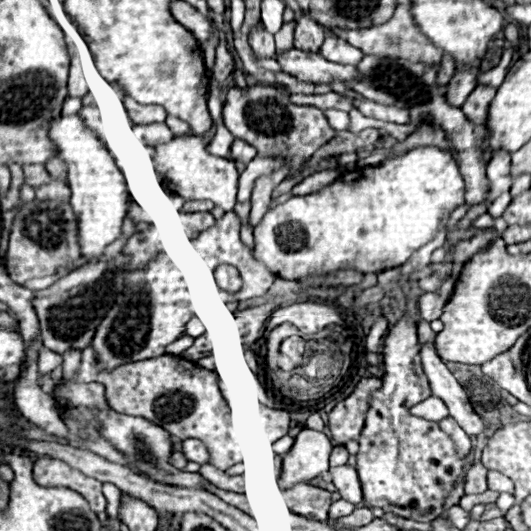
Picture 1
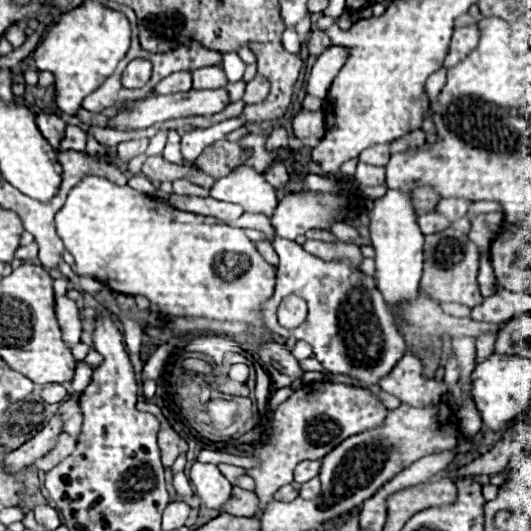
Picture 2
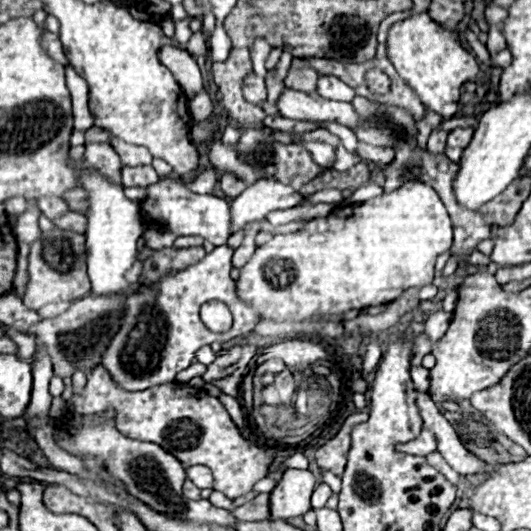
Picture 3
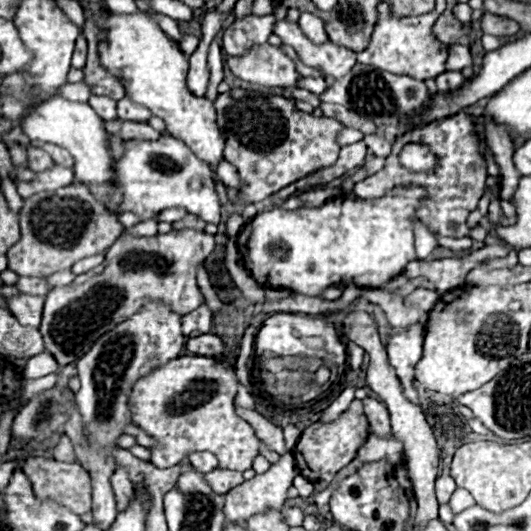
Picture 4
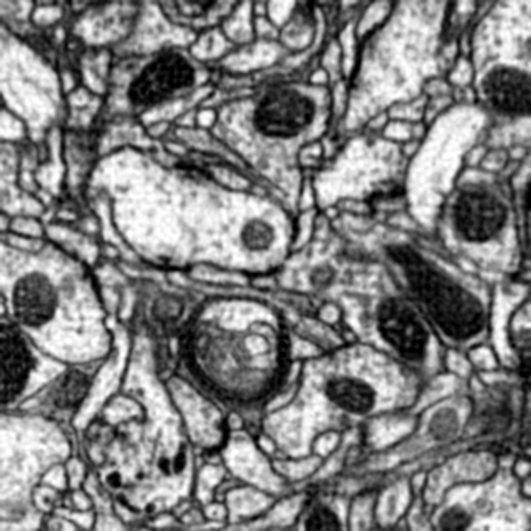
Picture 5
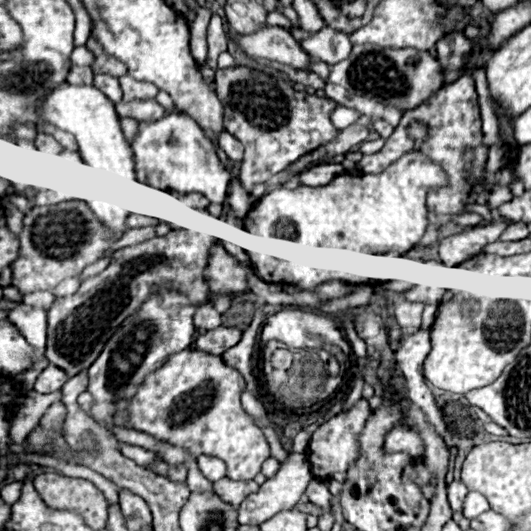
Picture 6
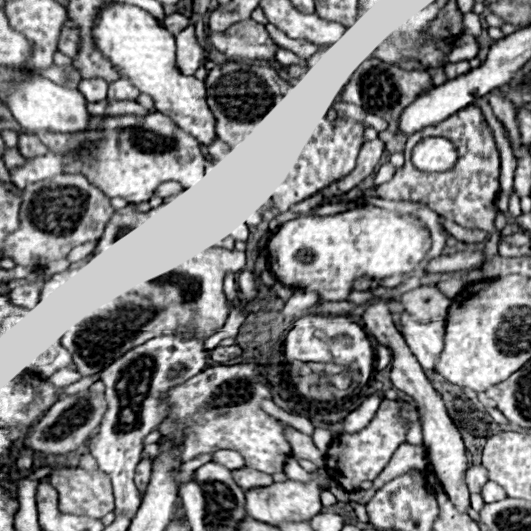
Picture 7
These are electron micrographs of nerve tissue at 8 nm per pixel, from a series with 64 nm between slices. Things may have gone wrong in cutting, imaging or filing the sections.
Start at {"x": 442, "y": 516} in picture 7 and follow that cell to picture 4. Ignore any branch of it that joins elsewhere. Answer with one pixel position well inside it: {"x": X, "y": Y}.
{"x": 435, "y": 529}

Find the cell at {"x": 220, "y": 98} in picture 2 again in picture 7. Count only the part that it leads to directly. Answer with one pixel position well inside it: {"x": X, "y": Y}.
{"x": 240, "y": 43}

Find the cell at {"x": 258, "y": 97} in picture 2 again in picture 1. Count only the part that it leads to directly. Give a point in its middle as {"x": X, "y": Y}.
{"x": 262, "y": 43}

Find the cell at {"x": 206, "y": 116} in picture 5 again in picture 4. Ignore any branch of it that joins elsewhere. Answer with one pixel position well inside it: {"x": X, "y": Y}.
{"x": 347, "y": 138}

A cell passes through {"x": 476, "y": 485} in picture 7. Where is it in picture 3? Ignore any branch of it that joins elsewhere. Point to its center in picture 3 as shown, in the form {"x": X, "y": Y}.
{"x": 460, "y": 522}

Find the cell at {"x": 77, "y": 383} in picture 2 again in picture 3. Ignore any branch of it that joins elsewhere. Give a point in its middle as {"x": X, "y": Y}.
{"x": 421, "y": 377}

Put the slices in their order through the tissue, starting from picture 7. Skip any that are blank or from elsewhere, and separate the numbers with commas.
7, 4, 6, 5, 1, 3, 2

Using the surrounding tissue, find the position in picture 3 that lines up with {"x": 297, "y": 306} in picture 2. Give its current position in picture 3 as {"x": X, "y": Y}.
{"x": 210, "y": 312}

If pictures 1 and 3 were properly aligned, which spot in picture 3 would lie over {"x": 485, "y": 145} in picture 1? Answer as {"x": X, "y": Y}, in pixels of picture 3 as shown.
{"x": 469, "y": 185}

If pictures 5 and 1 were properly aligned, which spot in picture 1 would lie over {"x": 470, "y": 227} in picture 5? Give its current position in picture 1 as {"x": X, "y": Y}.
{"x": 55, "y": 237}

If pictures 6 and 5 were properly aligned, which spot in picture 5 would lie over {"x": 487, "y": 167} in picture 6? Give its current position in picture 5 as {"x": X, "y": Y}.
{"x": 54, "y": 164}

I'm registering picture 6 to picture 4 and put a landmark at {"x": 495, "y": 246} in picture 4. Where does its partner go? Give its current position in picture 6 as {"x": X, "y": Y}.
{"x": 501, "y": 220}

